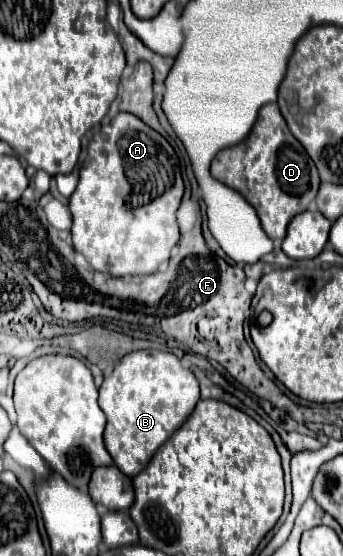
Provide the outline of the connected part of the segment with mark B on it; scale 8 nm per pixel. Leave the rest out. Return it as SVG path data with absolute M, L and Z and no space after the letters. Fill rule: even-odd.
M132 351L126 355L112 375L108 375L100 387L100 409L108 417L108 425L104 431L104 443L108 453L112 455L116 467L128 477L138 475L156 453L156 449L190 417L196 403L200 399L200 389L194 373L184 369L180 359L168 351Z

